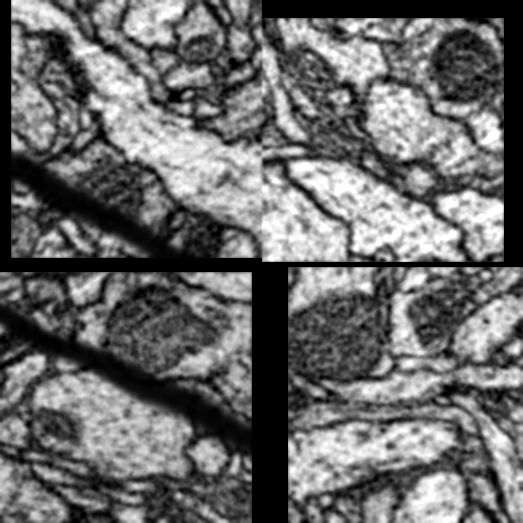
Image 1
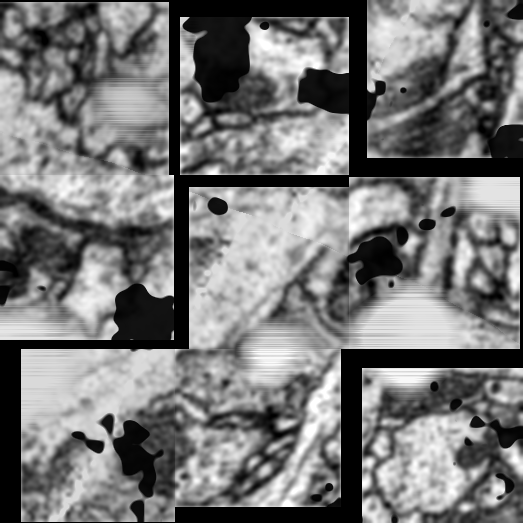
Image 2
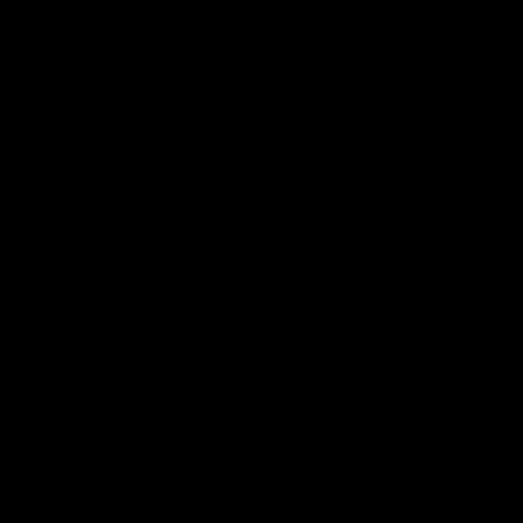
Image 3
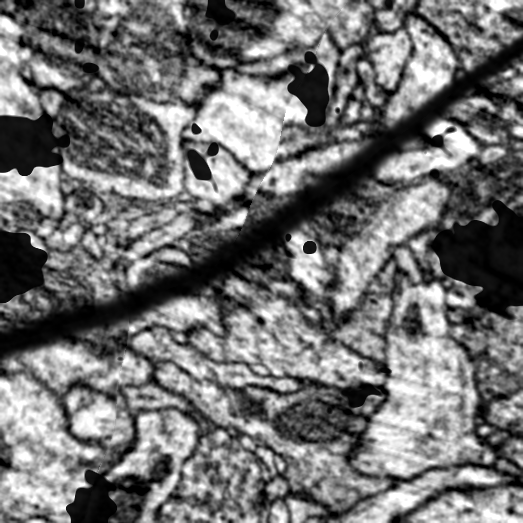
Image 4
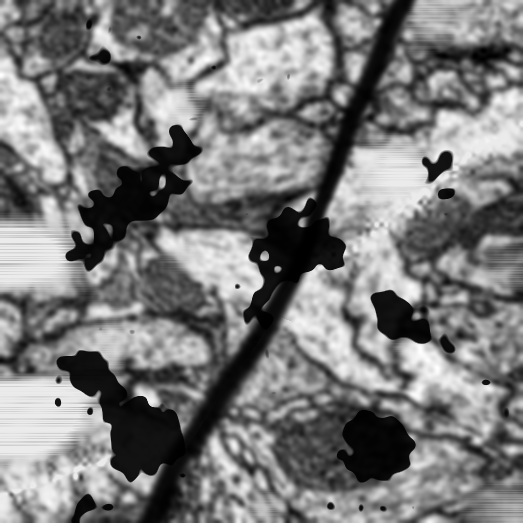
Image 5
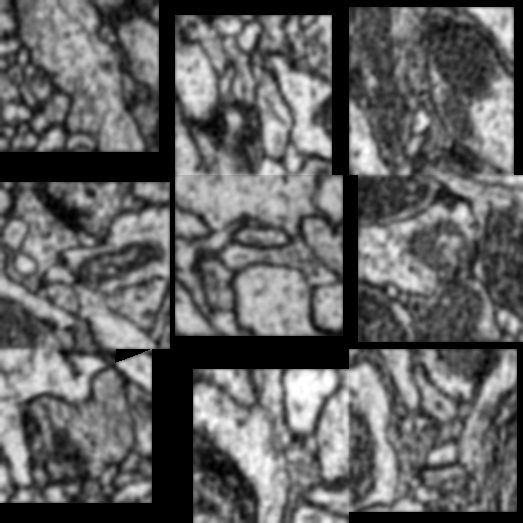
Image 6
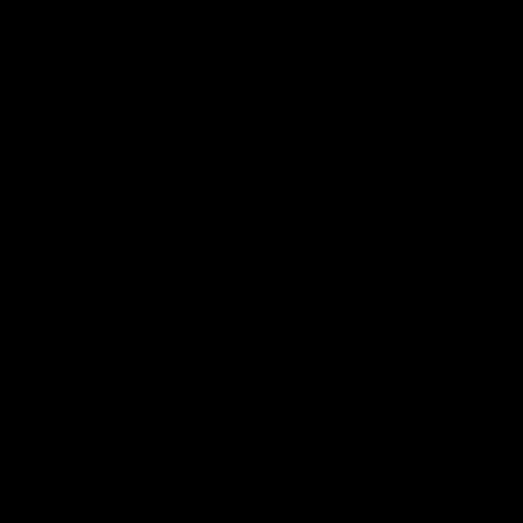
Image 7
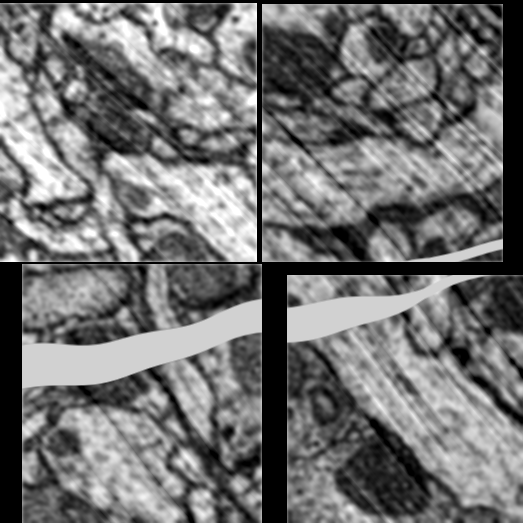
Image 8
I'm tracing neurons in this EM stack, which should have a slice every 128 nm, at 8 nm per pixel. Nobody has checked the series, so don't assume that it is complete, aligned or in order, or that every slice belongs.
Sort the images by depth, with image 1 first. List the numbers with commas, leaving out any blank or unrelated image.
1, 8, 2, 5, 4, 6

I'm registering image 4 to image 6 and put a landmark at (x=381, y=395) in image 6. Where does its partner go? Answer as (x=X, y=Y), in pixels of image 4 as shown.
(x=145, y=199)

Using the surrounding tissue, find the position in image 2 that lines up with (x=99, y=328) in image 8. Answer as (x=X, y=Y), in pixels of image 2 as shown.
(x=459, y=378)

